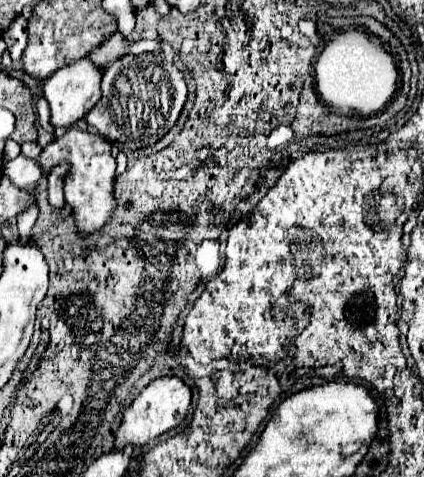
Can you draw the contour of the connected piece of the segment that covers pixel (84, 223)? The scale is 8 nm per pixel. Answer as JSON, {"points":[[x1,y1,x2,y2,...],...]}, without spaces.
{"points":[[69,128,59,140,51,142,43,152,39,154,37,162,45,168,51,170,57,166,61,160,67,160,71,164,71,170,65,178,65,202,73,210,75,226,79,228,81,236,89,236,93,232,99,232,115,214,117,202,115,202,115,158,111,156,111,144,99,136,99,134,89,134,79,128]]}

